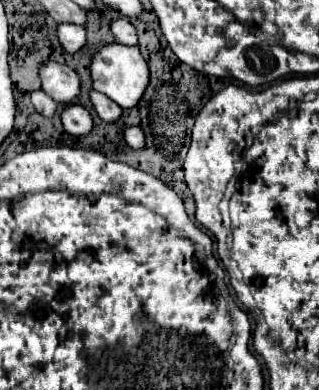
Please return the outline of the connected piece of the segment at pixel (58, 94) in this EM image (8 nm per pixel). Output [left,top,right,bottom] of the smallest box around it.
[39,60,79,104]

